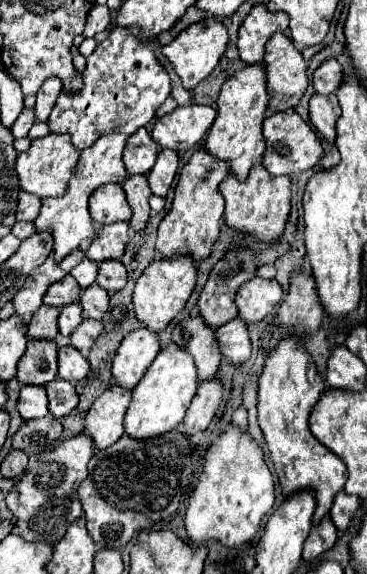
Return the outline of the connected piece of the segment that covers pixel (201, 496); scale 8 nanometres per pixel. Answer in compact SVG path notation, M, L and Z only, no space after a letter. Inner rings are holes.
M228 423L204 455L204 471L190 495L186 511L188 537L192 541L216 539L226 547L240 547L256 535L262 519L272 511L272 507L274 479L264 461L262 447L248 431Z

